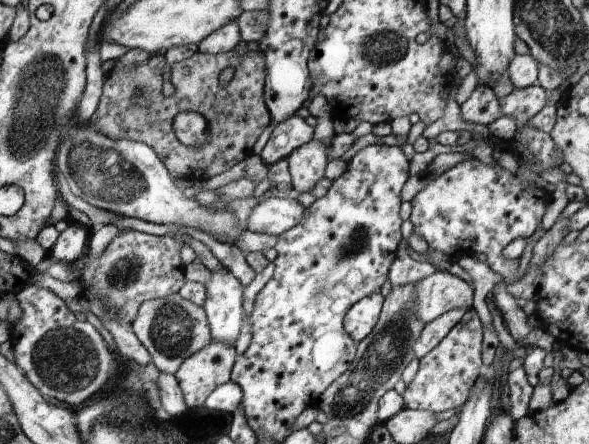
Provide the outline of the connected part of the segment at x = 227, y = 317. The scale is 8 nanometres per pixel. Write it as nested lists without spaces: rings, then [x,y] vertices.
[[[227,271],[212,272],[204,285],[207,296],[202,307],[209,319],[212,336],[216,341],[234,345],[243,322],[244,286]]]

